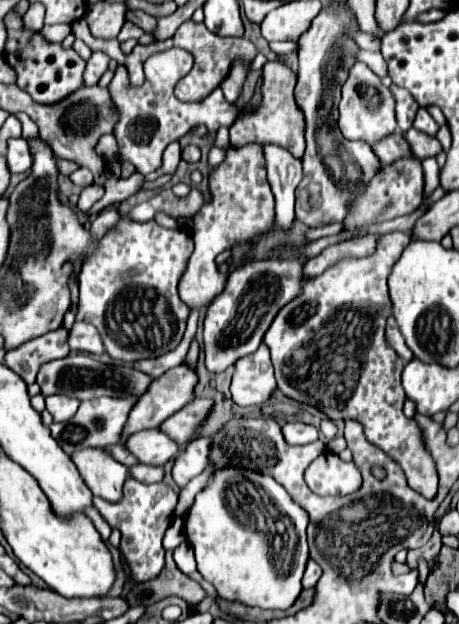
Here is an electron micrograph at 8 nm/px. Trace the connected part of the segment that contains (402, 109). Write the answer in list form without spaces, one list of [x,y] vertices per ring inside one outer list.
[[[392,85],[390,87],[394,91],[396,97],[396,119],[398,119],[398,131],[404,133],[412,127],[414,123],[414,113],[418,111],[418,103],[414,101],[414,97],[410,97],[410,93],[406,93],[406,89]]]

